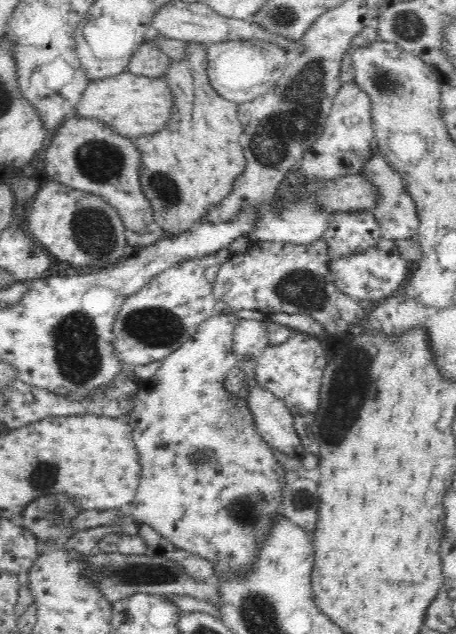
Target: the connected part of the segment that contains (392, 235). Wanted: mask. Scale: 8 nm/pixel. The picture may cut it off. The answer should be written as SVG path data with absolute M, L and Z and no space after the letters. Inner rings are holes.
M375 148L373 157L367 161L361 175L378 190L378 205L372 213L379 223L382 237L393 242L399 241L399 239L416 238L419 234L420 220L415 201L407 193L407 183L403 181L402 175L395 171L395 168L384 158L380 150Z

